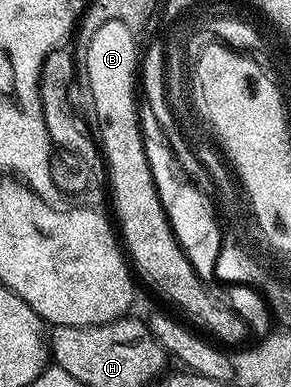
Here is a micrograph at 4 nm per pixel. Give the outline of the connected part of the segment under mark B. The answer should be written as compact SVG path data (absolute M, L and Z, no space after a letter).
M112 21L103 23L103 27L99 27L99 31L95 31L93 35L94 41L89 44L89 79L95 83L99 114L99 149L102 154L105 152L105 161L109 164L113 209L117 212L116 224L119 226L124 252L140 284L142 281L163 300L182 309L194 321L194 326L202 325L206 329L206 334L214 333L209 335L216 338L222 346L240 346L240 341L245 337L244 319L235 310L220 305L209 294L209 289L205 286L208 284L195 271L195 267L191 267L159 199L139 127L139 55L137 59L137 41L133 37L136 37L134 30L128 29L123 23Z

